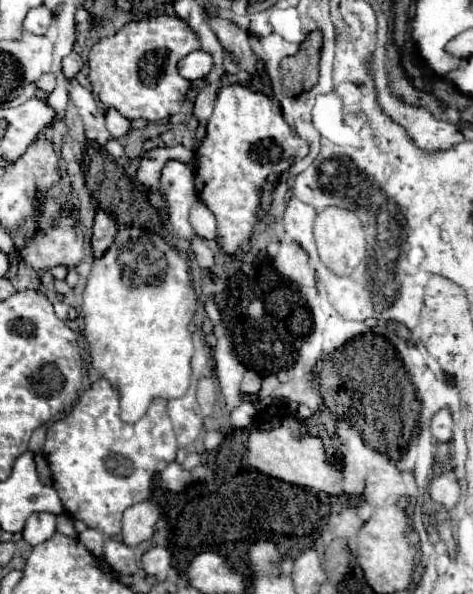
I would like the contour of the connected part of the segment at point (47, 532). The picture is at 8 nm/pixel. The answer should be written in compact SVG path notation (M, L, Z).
M36 512L26 520L22 536L28 544L36 546L36 544L48 540L54 532L56 532L56 516L48 514L48 512Z

